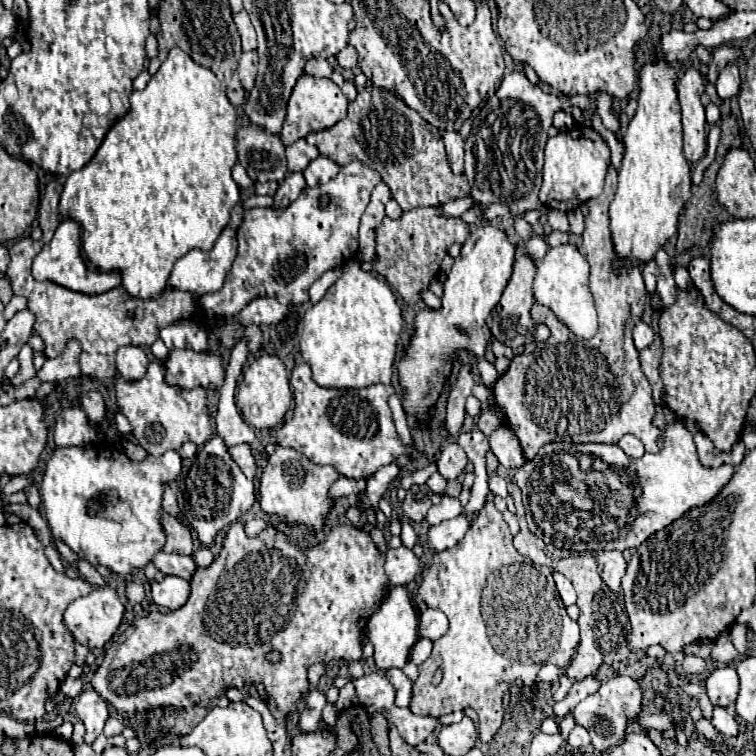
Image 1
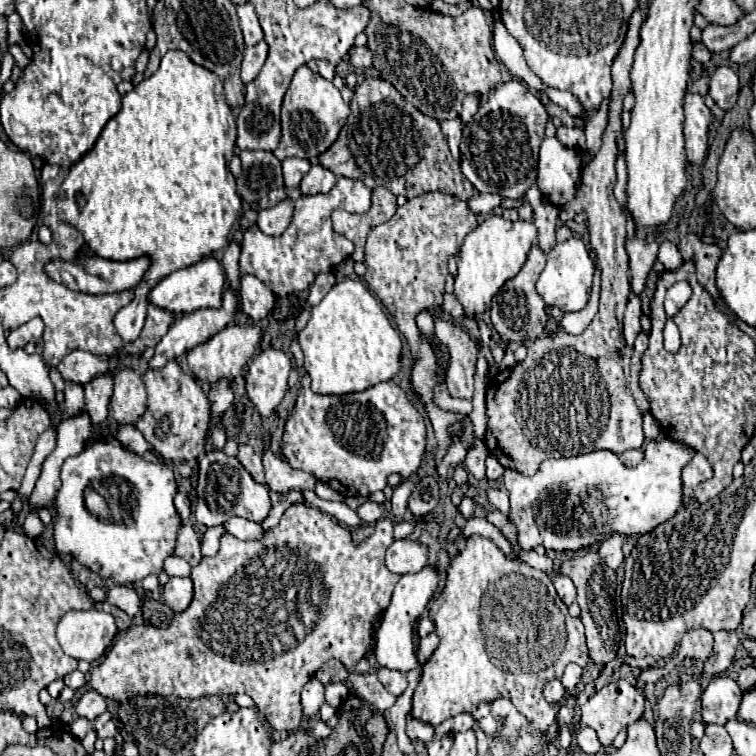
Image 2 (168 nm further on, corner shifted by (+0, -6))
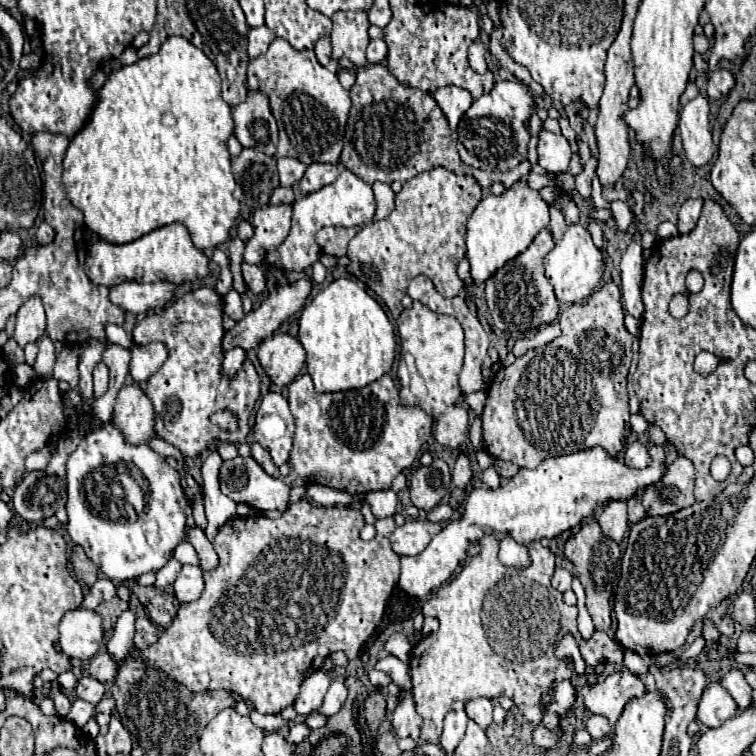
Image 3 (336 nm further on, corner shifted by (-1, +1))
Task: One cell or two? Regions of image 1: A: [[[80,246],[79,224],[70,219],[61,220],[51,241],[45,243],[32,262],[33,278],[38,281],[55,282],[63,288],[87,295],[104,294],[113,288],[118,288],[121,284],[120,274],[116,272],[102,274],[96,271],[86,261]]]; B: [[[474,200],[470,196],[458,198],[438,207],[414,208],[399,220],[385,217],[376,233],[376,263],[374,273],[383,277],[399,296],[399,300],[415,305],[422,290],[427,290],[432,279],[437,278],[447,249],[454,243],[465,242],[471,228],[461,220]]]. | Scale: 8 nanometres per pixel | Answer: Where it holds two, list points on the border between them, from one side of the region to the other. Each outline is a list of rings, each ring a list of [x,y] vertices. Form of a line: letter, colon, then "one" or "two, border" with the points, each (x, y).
A: one
B: two, border (438, 207), (439, 212), (446, 217), (460, 217)

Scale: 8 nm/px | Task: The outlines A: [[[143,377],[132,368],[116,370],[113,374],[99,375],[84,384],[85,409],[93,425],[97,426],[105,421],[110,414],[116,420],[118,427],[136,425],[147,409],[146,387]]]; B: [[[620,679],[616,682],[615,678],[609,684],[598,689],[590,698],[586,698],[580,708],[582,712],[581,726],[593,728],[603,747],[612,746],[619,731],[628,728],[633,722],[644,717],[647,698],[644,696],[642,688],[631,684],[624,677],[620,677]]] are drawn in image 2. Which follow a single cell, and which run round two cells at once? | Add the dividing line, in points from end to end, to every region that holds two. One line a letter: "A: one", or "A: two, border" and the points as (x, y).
A: two, border (112, 374), (113, 387), (109, 399), (110, 413)
B: one

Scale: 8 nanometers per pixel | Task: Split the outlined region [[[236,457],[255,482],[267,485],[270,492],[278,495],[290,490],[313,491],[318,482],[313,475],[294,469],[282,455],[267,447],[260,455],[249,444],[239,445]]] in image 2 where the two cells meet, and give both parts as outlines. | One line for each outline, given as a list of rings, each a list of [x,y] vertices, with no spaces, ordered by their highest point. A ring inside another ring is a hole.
[[[243,444],[242,446],[238,446],[238,454],[236,457],[255,482],[266,485],[262,455],[259,453],[256,454],[253,447],[249,444]]]
[[[267,447],[262,452],[265,482],[270,492],[278,495],[289,493],[290,490],[311,490],[318,480],[308,472],[294,469],[282,455],[276,454]]]

